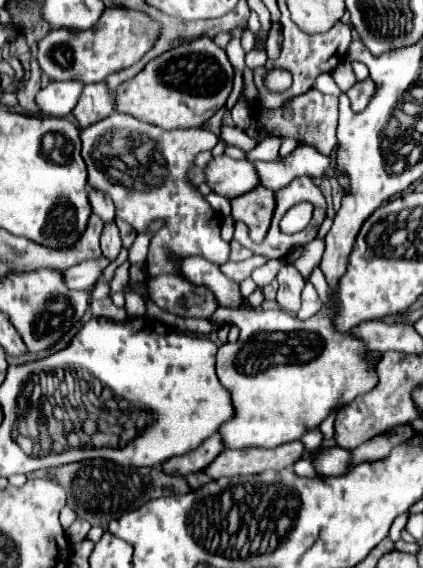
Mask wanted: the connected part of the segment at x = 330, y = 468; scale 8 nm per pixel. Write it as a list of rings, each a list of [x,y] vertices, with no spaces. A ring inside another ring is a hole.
[[[332,447],[332,449],[322,449],[318,459],[314,461],[314,467],[318,475],[340,475],[348,471],[350,467],[350,451],[344,451],[342,447]]]

